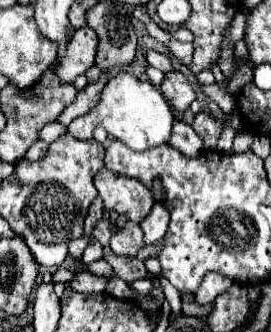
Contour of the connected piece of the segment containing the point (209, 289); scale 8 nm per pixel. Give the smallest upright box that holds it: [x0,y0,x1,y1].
[196,275,230,305]

